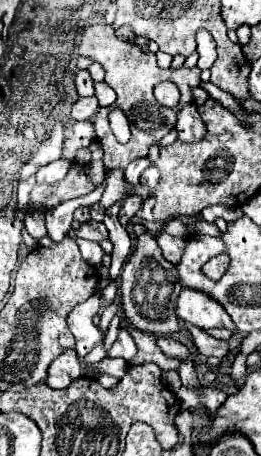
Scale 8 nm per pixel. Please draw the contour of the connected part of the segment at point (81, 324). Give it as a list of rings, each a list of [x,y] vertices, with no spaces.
[[[91,296],[85,302],[81,302],[77,308],[73,308],[73,312],[69,314],[67,324],[77,340],[75,352],[77,352],[79,360],[83,360],[87,356],[87,352],[103,340],[99,328],[93,324],[93,316],[98,313],[100,304],[100,296]]]

